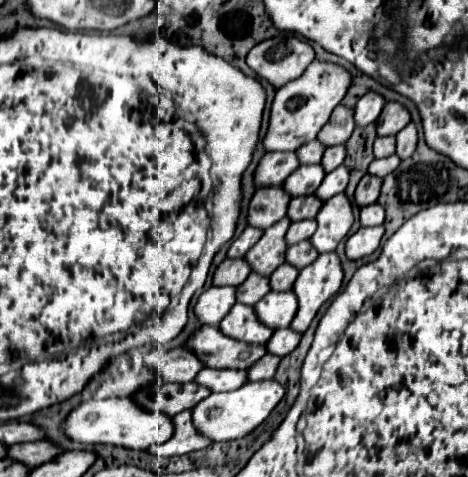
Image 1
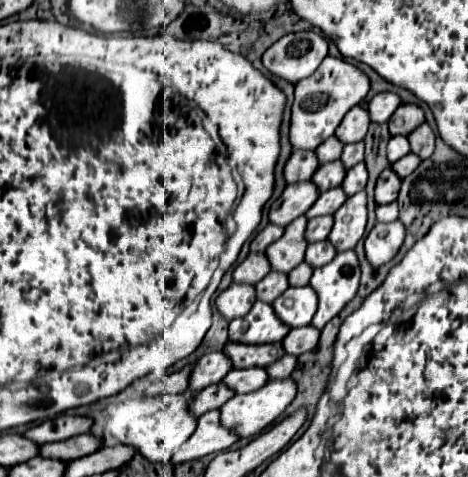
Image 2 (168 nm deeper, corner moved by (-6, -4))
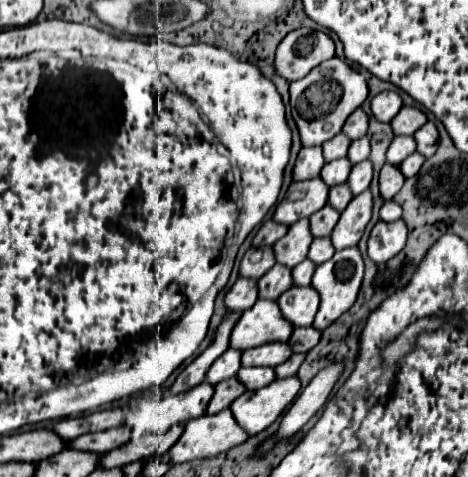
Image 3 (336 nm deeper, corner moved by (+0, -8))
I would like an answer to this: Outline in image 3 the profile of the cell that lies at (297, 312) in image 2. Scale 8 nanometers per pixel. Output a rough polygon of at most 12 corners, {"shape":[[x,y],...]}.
{"shape":[[292,286],[278,298],[286,320],[312,326],[320,296],[312,286]]}

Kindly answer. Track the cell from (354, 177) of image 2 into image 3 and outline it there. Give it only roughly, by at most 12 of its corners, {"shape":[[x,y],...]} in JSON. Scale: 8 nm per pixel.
{"shape":[[370,160],[354,164],[348,184],[354,196],[370,186]]}

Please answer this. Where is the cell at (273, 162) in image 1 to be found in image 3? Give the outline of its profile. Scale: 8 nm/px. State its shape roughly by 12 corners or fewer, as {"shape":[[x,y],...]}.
{"shape":[[302,148],[294,180],[310,180],[324,166],[322,148]]}

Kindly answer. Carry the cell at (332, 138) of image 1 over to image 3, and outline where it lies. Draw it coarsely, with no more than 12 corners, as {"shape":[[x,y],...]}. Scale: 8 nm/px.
{"shape":[[362,108],[352,112],[342,132],[352,140],[368,130],[368,114]]}

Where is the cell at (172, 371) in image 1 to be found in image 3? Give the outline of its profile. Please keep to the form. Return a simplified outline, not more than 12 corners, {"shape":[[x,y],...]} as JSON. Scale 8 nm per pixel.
{"shape":[[228,350],[212,364],[206,382],[236,376],[242,350]]}

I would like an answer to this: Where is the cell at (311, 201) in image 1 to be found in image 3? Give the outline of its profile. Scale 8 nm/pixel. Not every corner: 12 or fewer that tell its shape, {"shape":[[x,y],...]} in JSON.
{"shape":[[348,184],[330,188],[328,204],[342,212],[352,200]]}

